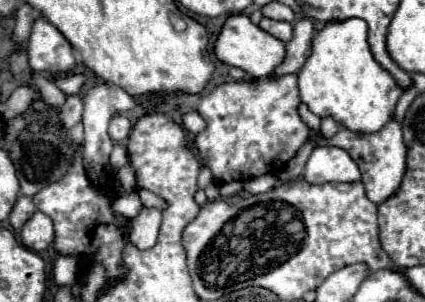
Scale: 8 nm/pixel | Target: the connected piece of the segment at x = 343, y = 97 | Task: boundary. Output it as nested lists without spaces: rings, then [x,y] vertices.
[[[360,18],[330,20],[324,24],[324,28],[320,32],[314,34],[312,54],[306,60],[304,68],[300,68],[300,72],[298,72],[298,88],[300,88],[302,102],[308,104],[308,108],[316,116],[320,116],[320,118],[332,116],[342,126],[346,126],[348,130],[354,130],[354,132],[378,132],[394,114],[396,102],[402,94],[394,76],[388,70],[384,70],[372,56],[370,46],[368,46],[368,24]]]

